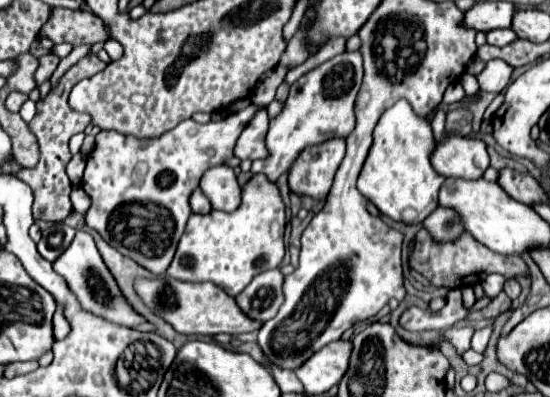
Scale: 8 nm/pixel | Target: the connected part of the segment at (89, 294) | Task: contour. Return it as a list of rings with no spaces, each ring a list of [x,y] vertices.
[[[76,231],[76,237],[74,237],[72,245],[54,261],[54,271],[68,281],[68,287],[72,287],[72,293],[76,297],[80,297],[80,303],[86,311],[92,311],[94,315],[100,315],[100,317],[104,317],[112,323],[124,325],[124,327],[136,327],[136,325],[146,321],[124,301],[114,277],[110,275],[108,267],[104,265],[90,233]]]

